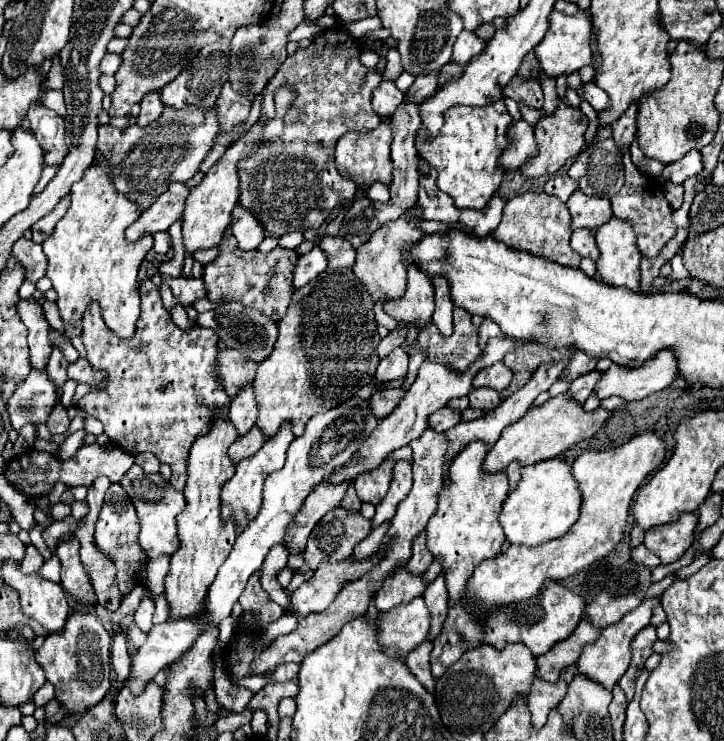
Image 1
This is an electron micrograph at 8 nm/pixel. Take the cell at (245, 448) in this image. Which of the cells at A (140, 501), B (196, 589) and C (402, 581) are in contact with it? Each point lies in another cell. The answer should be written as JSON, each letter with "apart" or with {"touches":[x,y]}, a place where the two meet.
{"A":"apart","B":{"touches":[228,450]},"C":"apart"}

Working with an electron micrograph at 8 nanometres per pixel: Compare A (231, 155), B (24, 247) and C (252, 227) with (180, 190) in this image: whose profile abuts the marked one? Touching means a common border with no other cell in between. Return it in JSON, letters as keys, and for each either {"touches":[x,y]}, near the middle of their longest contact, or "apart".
{"A":{"touches":[185,204]},"B":"apart","C":"apart"}

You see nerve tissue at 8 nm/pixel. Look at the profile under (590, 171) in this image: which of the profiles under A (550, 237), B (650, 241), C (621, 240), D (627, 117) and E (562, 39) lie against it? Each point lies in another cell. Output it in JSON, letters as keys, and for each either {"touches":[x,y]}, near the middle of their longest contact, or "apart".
{"A":"apart","B":{"touches":[623,173]},"C":"apart","D":{"touches":[615,143]},"E":"apart"}

